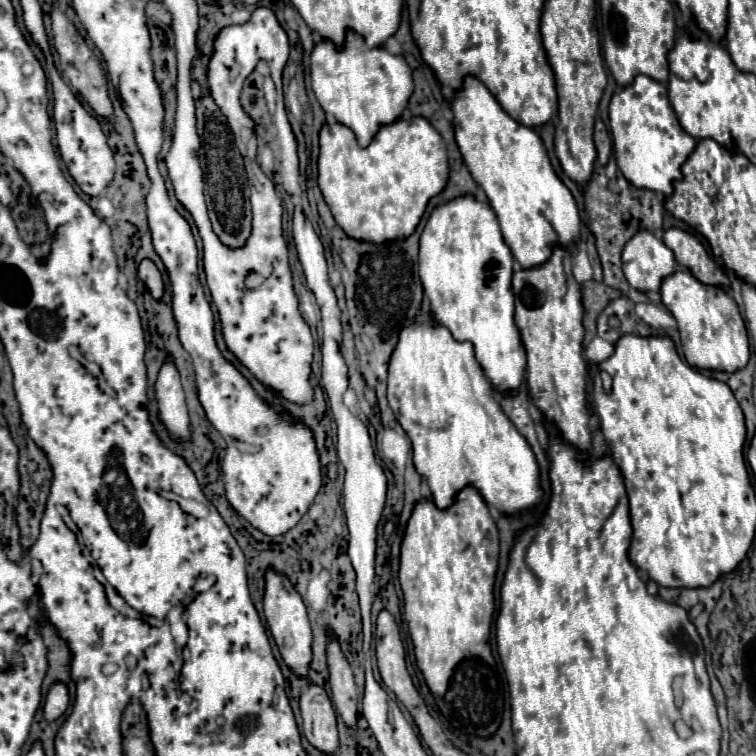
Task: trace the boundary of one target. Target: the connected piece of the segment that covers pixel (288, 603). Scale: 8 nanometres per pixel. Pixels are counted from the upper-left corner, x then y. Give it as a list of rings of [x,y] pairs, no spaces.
[[[272,570],[266,572],[266,594],[264,594],[264,616],[268,622],[268,628],[272,632],[272,638],[280,650],[280,656],[284,664],[292,670],[294,676],[306,678],[312,662],[312,630],[306,614],[306,606],[300,598],[300,594],[294,590],[290,580],[286,576],[280,576]]]

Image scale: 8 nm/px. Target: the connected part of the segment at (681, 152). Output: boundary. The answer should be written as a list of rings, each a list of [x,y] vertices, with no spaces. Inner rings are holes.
[[[636,76],[632,84],[614,92],[609,104],[609,129],[615,160],[624,178],[638,188],[652,188],[666,196],[672,194],[676,180],[682,180],[682,164],[696,146],[696,140],[684,132],[668,102],[666,86],[650,76]]]

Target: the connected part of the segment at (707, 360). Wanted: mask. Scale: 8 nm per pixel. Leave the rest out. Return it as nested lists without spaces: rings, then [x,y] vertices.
[[[678,270],[662,282],[662,304],[678,322],[684,358],[694,368],[736,372],[748,364],[750,344],[746,324],[738,304],[722,286],[710,286],[696,280],[688,270]]]

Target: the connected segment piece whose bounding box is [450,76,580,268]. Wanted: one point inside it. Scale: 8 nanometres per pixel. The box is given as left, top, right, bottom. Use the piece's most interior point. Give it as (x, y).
(508, 160)

